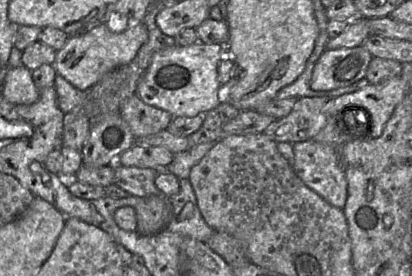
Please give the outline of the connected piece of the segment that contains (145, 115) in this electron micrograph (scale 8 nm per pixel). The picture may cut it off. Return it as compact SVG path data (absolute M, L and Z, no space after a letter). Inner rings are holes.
M137 94L125 101L121 108L121 116L135 139L167 129L173 119L169 112L146 104Z

